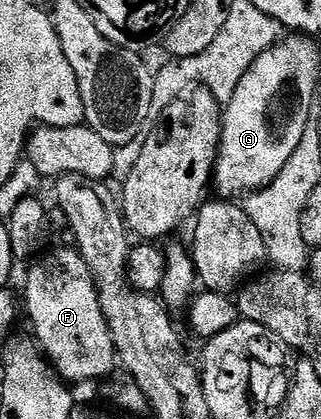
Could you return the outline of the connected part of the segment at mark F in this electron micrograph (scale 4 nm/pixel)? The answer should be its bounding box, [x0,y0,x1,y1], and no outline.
[21,250,117,383]

